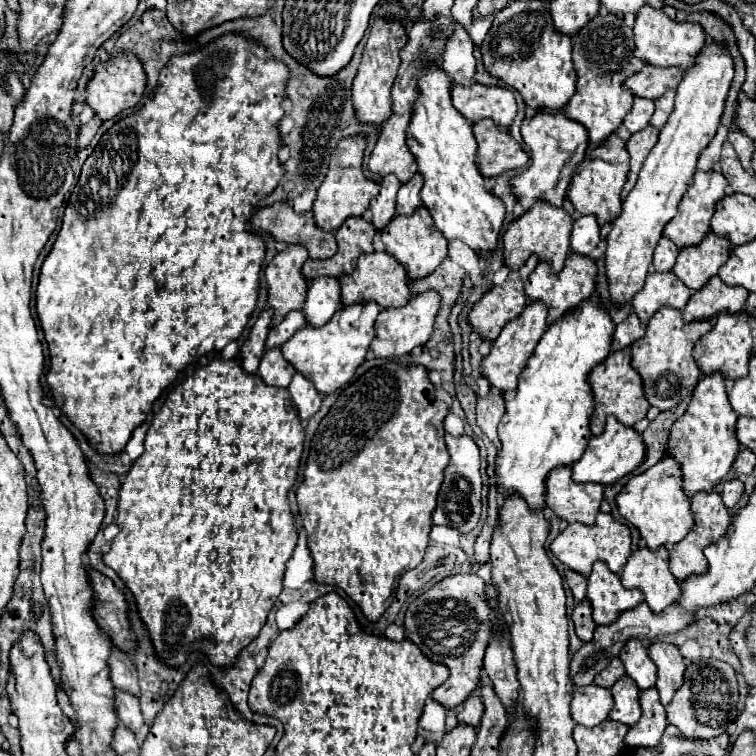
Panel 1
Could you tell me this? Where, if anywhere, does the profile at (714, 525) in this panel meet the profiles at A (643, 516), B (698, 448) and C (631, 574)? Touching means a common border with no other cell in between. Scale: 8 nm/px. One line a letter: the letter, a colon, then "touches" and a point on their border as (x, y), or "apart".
A: touches (691, 528)
B: touches (704, 491)
C: touches (669, 567)

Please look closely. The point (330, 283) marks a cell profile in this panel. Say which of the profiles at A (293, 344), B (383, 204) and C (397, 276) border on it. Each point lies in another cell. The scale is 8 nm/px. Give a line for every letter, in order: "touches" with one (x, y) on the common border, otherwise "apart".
A: touches (324, 323)
B: apart
C: touches (341, 291)

